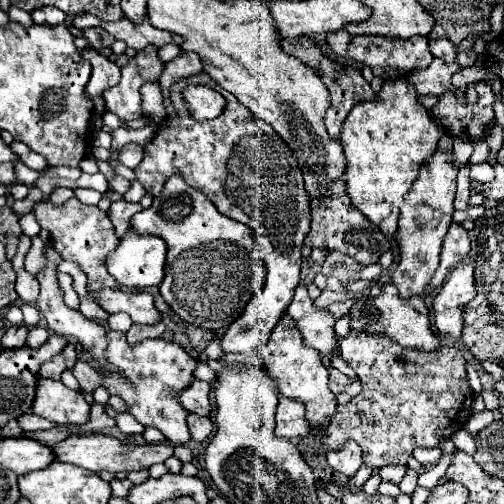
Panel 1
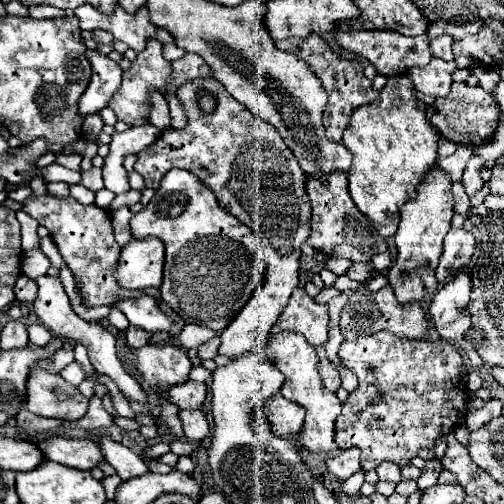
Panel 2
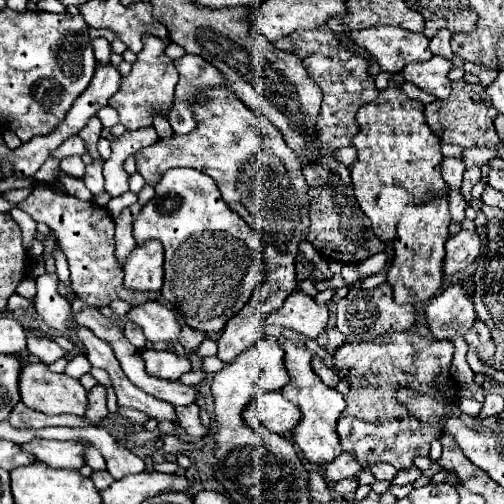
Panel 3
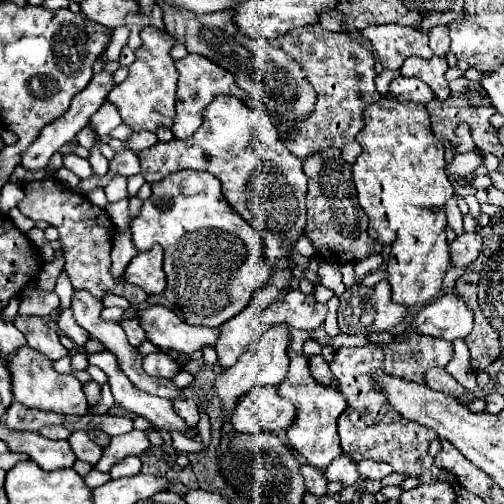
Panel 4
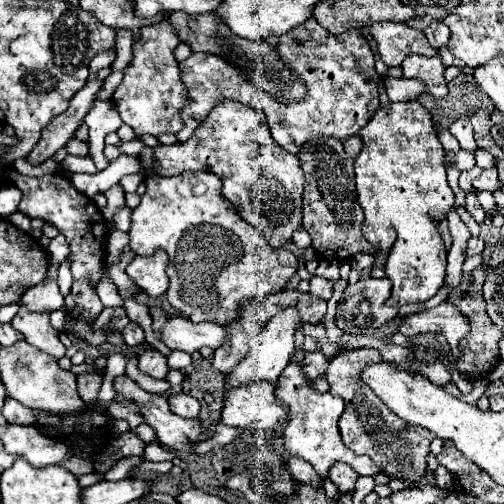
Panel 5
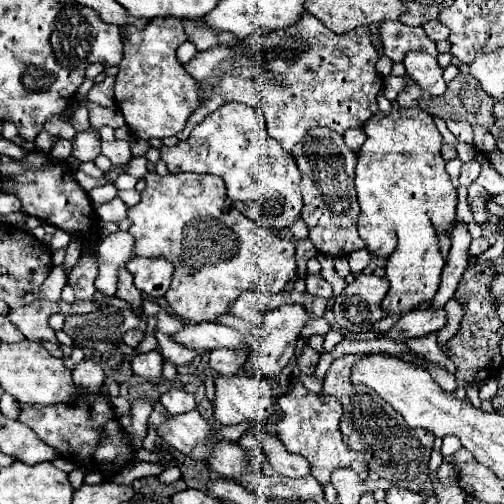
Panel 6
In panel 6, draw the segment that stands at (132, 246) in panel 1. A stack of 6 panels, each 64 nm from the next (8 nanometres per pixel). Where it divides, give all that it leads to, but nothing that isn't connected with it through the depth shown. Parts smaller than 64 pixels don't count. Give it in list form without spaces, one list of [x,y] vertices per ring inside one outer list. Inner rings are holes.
[[[134,256],[126,264],[126,268],[134,276],[136,288],[152,298],[160,298],[166,294],[172,280],[172,270],[174,270],[174,266],[162,256],[160,258]]]

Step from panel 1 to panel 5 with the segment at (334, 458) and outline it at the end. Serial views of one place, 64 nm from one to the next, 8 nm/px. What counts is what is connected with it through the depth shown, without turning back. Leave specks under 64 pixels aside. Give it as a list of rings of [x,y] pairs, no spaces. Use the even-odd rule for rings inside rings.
[[[334,464],[332,472],[328,472],[328,478],[338,486],[340,492],[352,492],[358,474],[348,464]]]

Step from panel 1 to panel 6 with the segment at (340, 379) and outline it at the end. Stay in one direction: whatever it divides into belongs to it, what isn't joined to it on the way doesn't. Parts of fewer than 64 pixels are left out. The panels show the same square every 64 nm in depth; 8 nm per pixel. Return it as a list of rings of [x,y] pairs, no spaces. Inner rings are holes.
[[[304,346],[302,356],[298,358],[298,368],[300,368],[300,372],[306,374],[306,376],[312,376],[312,374],[316,372],[318,358],[320,358],[320,352],[316,352],[316,350],[310,348],[310,346]]]

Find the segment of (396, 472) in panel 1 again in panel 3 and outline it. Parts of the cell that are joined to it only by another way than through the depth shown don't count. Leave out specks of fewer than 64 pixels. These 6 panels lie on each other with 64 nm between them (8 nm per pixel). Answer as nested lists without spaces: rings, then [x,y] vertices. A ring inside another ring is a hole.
[[[376,464],[376,466],[370,466],[370,470],[372,470],[372,474],[376,476],[376,480],[394,480],[394,476],[396,476],[396,468],[392,468],[392,464]]]

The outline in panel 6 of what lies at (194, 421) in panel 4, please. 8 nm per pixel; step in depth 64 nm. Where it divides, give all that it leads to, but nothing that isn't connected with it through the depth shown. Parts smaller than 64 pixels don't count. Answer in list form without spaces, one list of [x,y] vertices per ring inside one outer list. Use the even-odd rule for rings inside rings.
[[[170,388],[166,394],[162,394],[160,402],[166,406],[170,414],[184,414],[190,410],[196,410],[196,400],[192,394],[180,390],[180,388]]]

